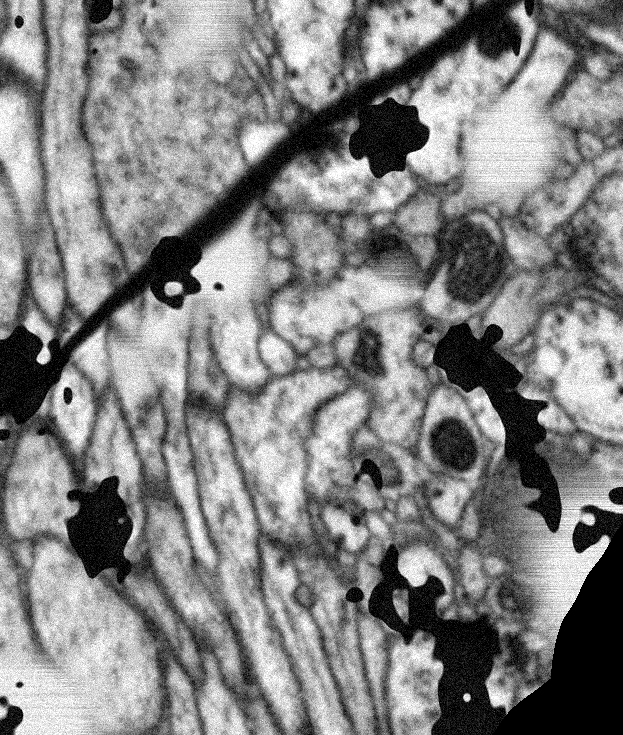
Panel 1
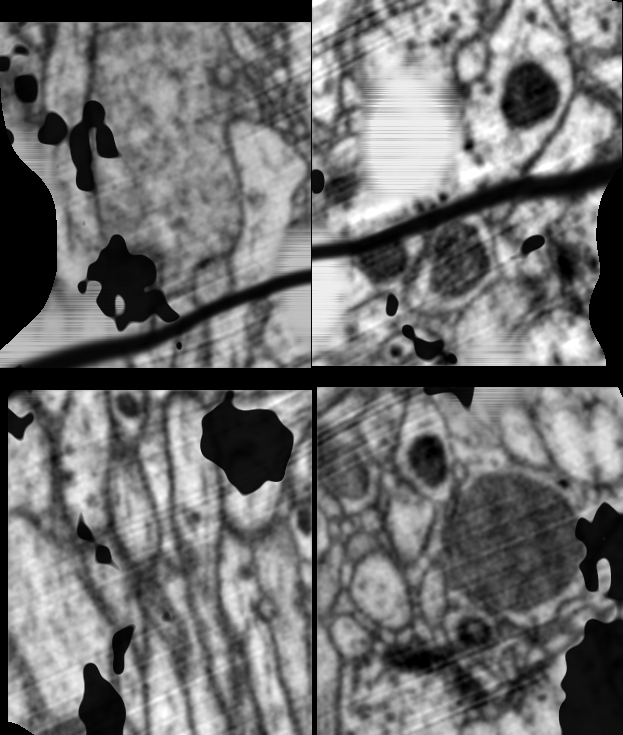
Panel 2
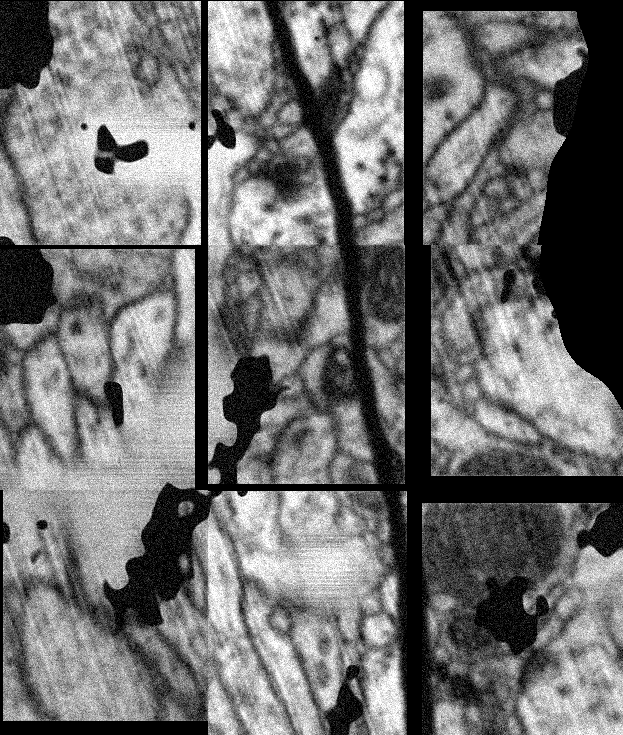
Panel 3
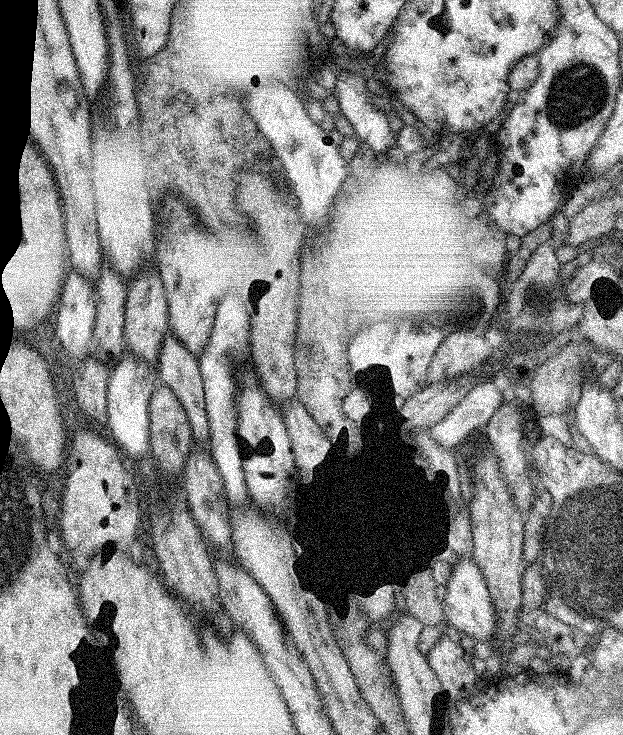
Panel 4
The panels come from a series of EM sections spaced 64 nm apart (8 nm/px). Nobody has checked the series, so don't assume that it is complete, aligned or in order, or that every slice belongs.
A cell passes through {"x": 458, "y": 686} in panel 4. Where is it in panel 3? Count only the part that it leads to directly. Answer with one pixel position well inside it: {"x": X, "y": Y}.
{"x": 378, "y": 629}

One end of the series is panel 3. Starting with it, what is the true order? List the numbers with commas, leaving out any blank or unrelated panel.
3, 1, 2, 4

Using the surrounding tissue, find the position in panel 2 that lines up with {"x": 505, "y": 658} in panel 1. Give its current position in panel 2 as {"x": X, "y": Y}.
{"x": 454, "y": 696}

